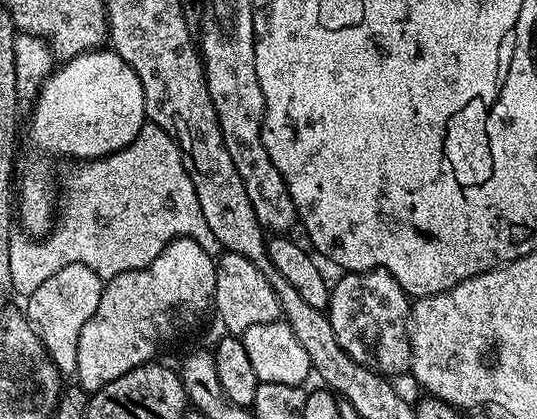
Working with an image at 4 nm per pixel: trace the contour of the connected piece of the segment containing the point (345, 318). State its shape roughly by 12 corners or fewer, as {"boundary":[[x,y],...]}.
{"boundary":[[350,271],[326,312],[338,345],[385,377],[412,365],[410,296]]}

